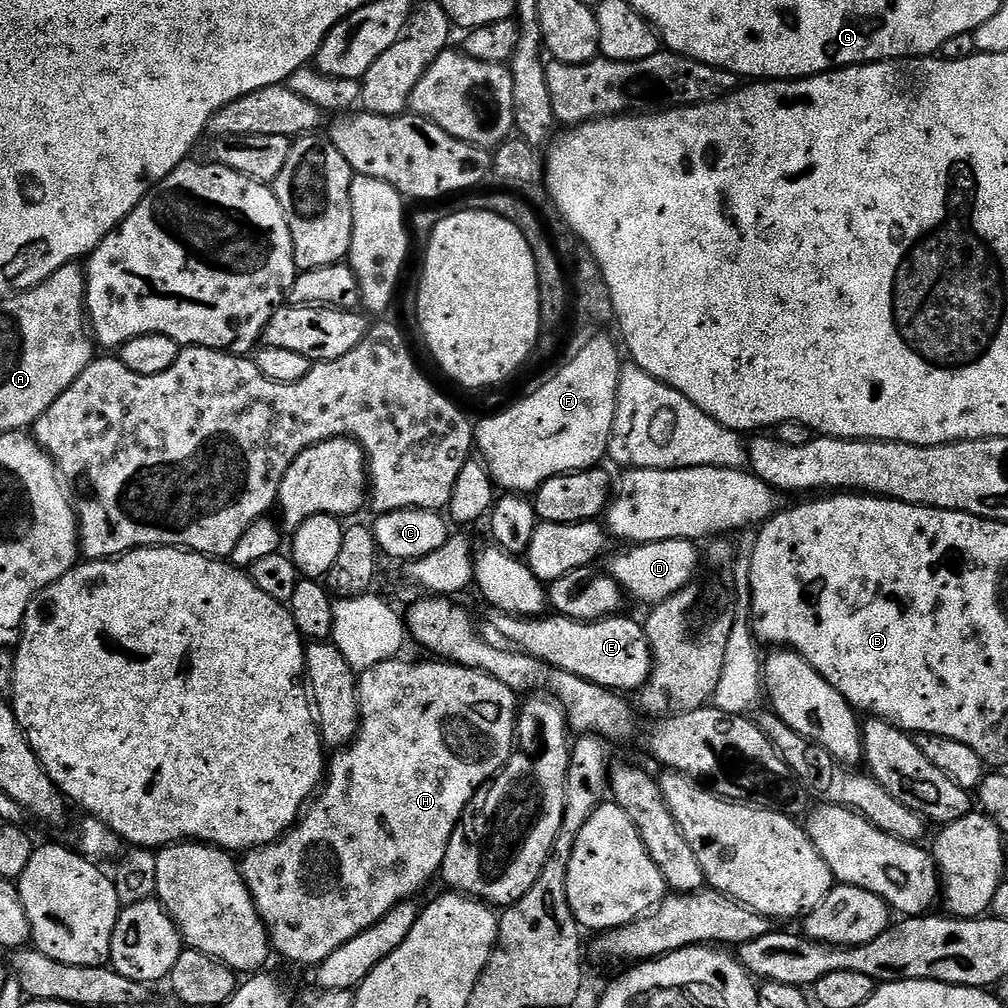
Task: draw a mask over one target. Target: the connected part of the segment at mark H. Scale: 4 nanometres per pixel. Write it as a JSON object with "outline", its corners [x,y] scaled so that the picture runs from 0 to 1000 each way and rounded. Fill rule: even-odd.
{"outline":[[[425,653],[429,655],[423,655],[419,659],[408,659],[407,656],[399,654],[375,657],[373,661],[356,668],[357,727],[345,741],[336,743],[330,749],[333,750],[330,754],[328,751],[324,755],[319,781],[313,793],[303,801],[298,813],[271,837],[247,844],[238,857],[238,866],[242,868],[242,874],[252,891],[256,907],[266,921],[266,931],[271,941],[294,956],[316,958],[323,950],[327,950],[327,946],[331,946],[331,942],[335,942],[335,938],[347,935],[347,931],[355,931],[359,923],[367,923],[367,919],[383,911],[383,907],[387,907],[391,899],[395,899],[400,893],[416,890],[416,885],[432,869],[434,872],[435,866],[439,862],[442,839],[465,798],[473,793],[474,787],[488,771],[499,764],[510,745],[514,690],[506,685],[506,681],[494,677],[494,673],[486,669],[475,667],[472,663],[463,663],[436,653]]]}

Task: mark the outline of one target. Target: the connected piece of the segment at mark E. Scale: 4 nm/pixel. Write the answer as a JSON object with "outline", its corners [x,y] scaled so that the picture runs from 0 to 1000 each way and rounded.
{"outline":[[[540,609],[535,613],[523,611],[489,610],[488,623],[497,631],[501,640],[511,646],[523,647],[525,651],[534,653],[547,663],[562,665],[562,669],[573,669],[581,677],[589,677],[598,683],[605,683],[612,688],[630,688],[638,683],[647,666],[647,647],[643,643],[643,634],[639,628],[639,620],[633,614],[626,615],[620,609],[601,611],[598,615],[566,615],[555,609]]]}

